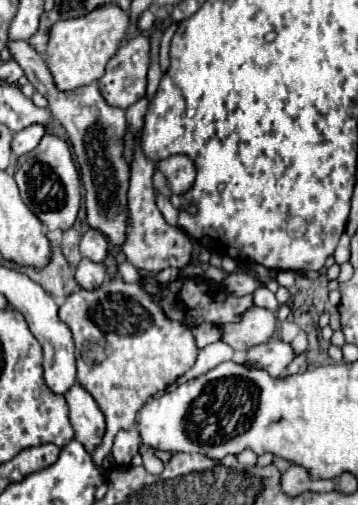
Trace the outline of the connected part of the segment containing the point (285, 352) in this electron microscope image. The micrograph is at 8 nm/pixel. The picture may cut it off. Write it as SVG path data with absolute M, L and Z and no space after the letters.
M269 340L265 344L249 348L245 364L251 364L255 368L263 368L271 376L277 378L277 376L281 376L287 370L287 366L291 364L293 358L295 358L295 352L293 352L293 348L287 342Z

